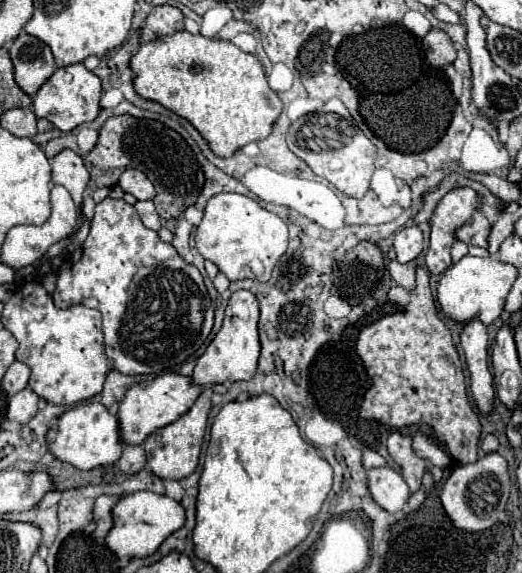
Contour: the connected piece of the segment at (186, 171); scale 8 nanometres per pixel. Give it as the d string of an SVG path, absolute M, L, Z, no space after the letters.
M130 114L112 116L106 120L100 130L98 144L92 148L92 152L84 156L84 162L92 176L88 184L92 190L102 186L114 186L122 168L126 166L140 168L142 172L146 172L156 188L156 210L164 220L180 218L184 210L196 202L204 186L204 172L196 160L196 152L176 130L164 126L158 120L134 118Z

